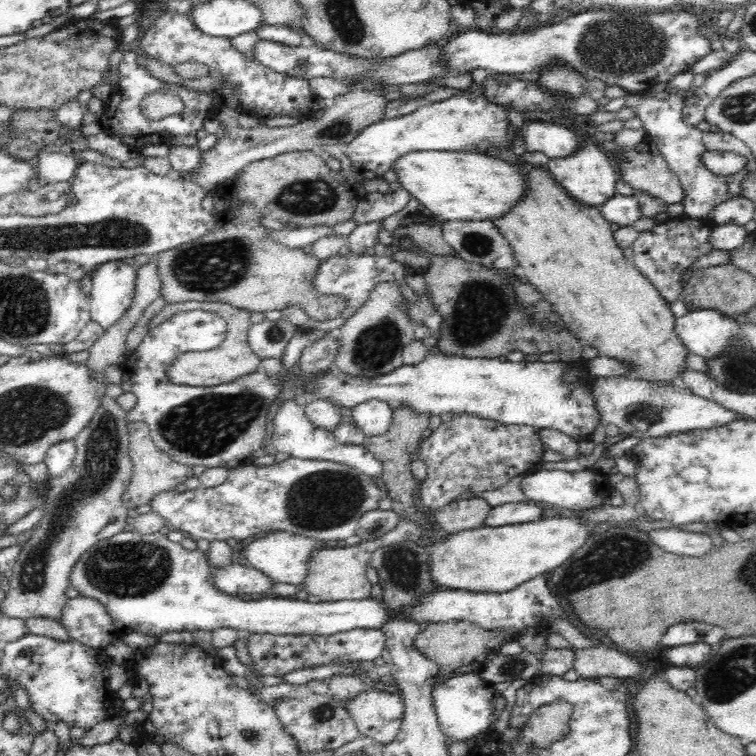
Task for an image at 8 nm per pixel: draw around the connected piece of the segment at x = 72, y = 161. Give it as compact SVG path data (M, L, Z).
M42 151L38 154L38 167L34 179L39 187L56 182L68 182L79 165L73 153Z

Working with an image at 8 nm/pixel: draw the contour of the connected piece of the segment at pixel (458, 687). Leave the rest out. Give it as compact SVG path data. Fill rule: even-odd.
M472 672L452 677L436 685L432 690L432 705L442 732L454 741L464 742L474 740L480 732L489 732L490 726L498 720L504 710L506 699L493 684Z

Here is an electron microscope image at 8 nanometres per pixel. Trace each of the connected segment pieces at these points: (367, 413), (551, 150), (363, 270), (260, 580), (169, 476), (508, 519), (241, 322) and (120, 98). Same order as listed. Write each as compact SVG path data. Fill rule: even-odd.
M370 399L352 407L352 418L367 437L382 436L392 424L394 407L378 399Z
M528 121L519 132L525 140L528 151L543 152L551 159L566 158L574 154L580 144L580 139L575 132L558 124Z
M352 252L346 255L336 255L328 257L320 262L318 272L314 276L314 289L324 295L340 295L346 300L345 309L336 317L330 320L311 319L299 306L295 304L281 310L282 318L288 319L292 325L296 325L298 330L307 331L312 329L323 330L326 333L340 329L343 324L370 298L374 287L381 282L392 282L406 284L406 266L394 260L391 256L378 255L356 255Z
M230 564L224 568L211 568L214 588L226 595L239 597L241 594L253 595L257 598L272 596L271 587L274 582L262 572L242 564Z
M144 421L129 423L127 431L130 433L130 458L132 461L132 476L130 484L122 493L122 502L129 508L138 508L150 503L150 500L161 492L170 492L187 478L194 476L191 466L174 462L170 455L158 450L150 437L150 429Z
M513 502L492 508L484 525L496 528L512 524L525 524L534 522L534 520L542 520L542 518L544 518L544 509L537 506L535 502Z
M202 302L202 310L216 313L227 320L226 339L218 344L218 348L204 350L202 352L185 352L174 360L174 364L168 368L168 379L174 384L190 384L195 387L213 387L216 384L228 384L230 380L241 379L242 376L249 375L250 372L256 372L260 369L260 357L252 351L248 344L247 333L250 331L250 313L247 310L234 308L234 306L223 302Z
M120 40L118 50L123 50L124 59L118 64L118 84L113 86L113 94L106 103L106 112L101 116L103 129L111 136L120 139L132 152L140 152L150 144L167 143L173 136L195 136L199 130L204 129L204 122L217 119L224 106L219 91L194 92L178 84L168 84L154 78L148 70L136 63L136 47ZM158 90L170 91L182 99L184 109L179 114L162 118L162 120L149 120L142 115L142 100Z

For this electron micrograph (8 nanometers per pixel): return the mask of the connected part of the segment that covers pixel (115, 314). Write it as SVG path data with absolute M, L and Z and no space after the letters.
M125 260L101 264L91 274L90 318L108 330L132 304L136 282L136 265Z

